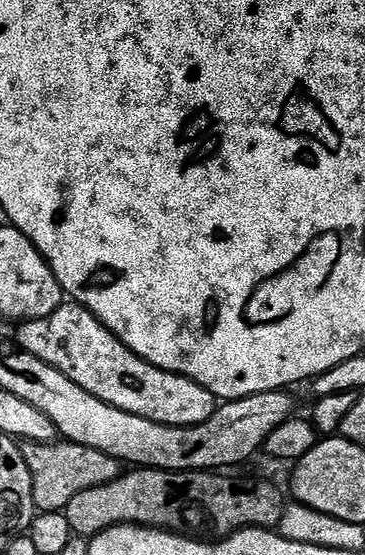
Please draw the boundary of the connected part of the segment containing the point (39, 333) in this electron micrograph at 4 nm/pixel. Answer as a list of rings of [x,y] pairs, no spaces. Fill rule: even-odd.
[[[64,302],[59,305],[57,310],[53,310],[53,314],[49,314],[40,320],[25,320],[18,325],[19,336],[17,335],[17,343],[23,351],[33,354],[37,358],[41,358],[41,362],[49,362],[49,366],[53,366],[57,370],[61,370],[61,374],[65,374],[65,378],[69,378],[73,382],[77,382],[77,386],[81,386],[81,390],[89,390],[89,394],[93,394],[93,398],[101,398],[101,402],[105,402],[109,406],[113,406],[117,410],[125,410],[125,414],[137,414],[137,418],[149,418],[153,422],[161,422],[165,426],[197,426],[201,422],[205,422],[211,417],[217,407],[217,397],[209,390],[205,390],[197,382],[193,382],[188,376],[179,376],[176,372],[166,372],[157,366],[153,366],[149,362],[141,359],[133,350],[129,350],[121,343],[119,337],[113,335],[110,330],[94,316],[89,309],[81,304],[74,302]]]

